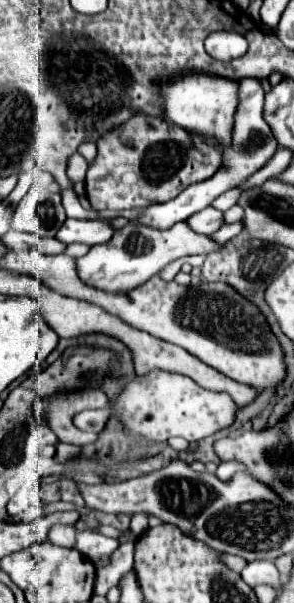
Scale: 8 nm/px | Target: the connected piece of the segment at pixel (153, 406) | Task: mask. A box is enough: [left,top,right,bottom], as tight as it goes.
[117,371,235,441]

